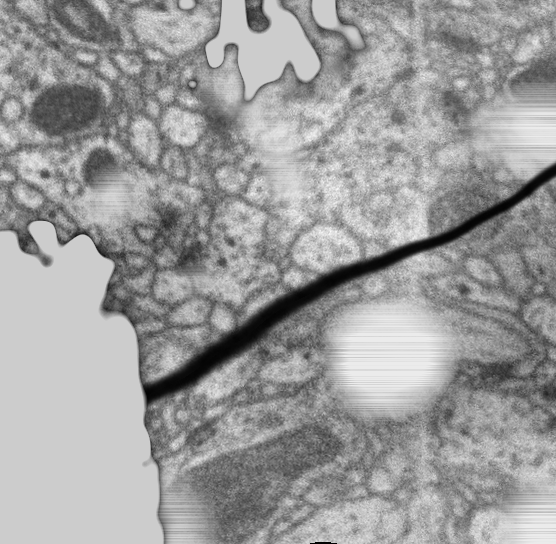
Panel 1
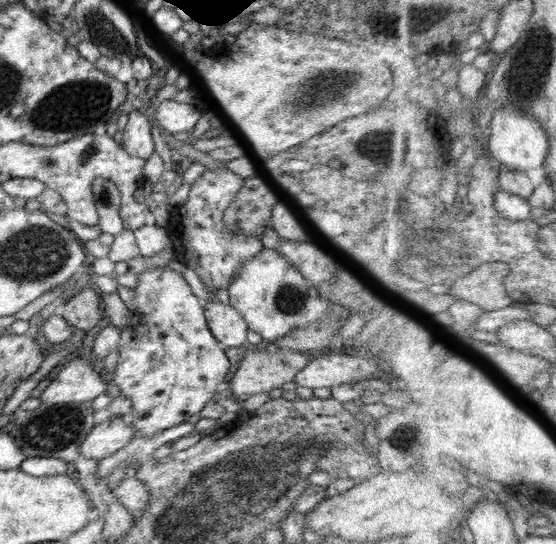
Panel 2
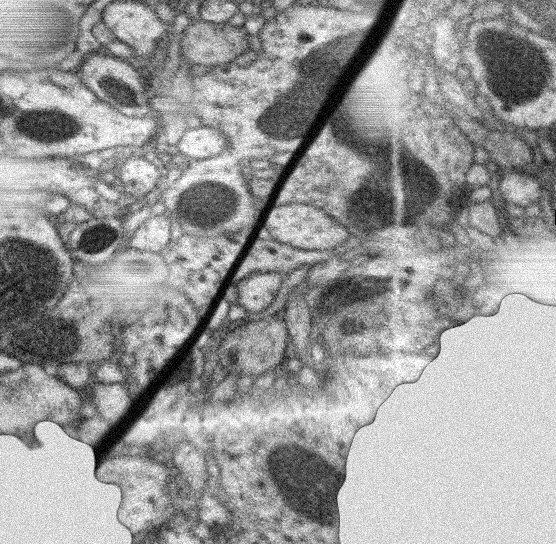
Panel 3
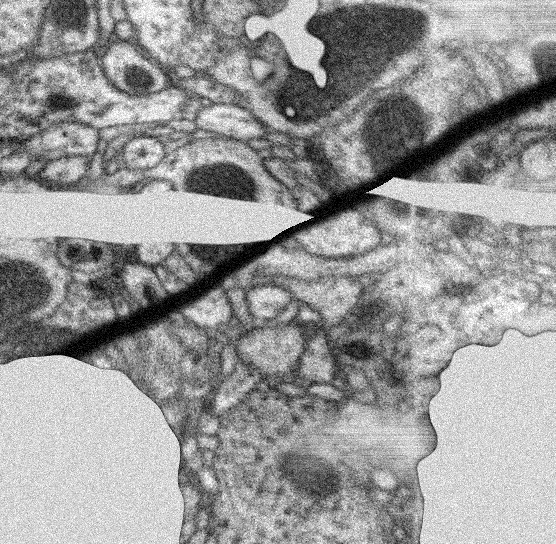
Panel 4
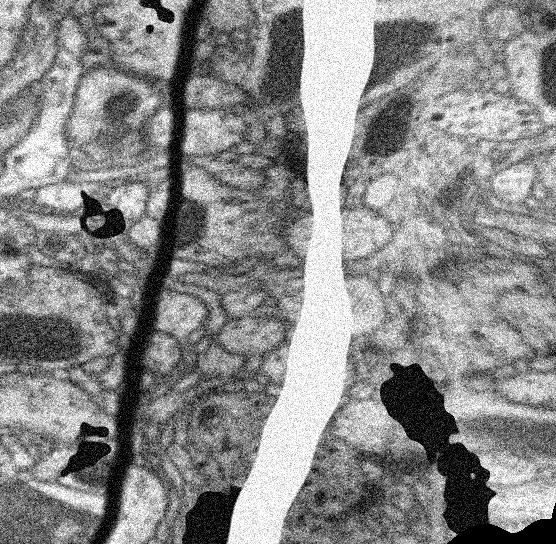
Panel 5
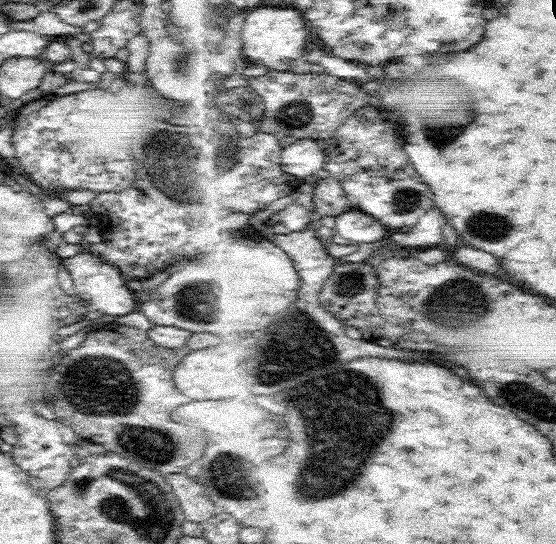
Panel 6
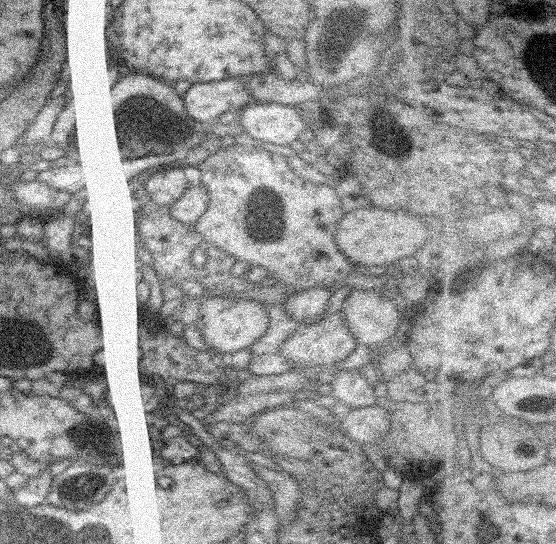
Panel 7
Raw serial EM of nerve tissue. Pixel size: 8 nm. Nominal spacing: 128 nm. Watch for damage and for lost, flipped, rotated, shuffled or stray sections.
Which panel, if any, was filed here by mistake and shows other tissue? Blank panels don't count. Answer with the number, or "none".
6

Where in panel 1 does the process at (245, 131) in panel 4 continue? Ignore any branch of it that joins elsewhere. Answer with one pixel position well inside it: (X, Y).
(178, 127)

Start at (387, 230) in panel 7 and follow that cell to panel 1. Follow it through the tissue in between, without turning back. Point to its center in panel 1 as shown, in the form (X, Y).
(333, 252)

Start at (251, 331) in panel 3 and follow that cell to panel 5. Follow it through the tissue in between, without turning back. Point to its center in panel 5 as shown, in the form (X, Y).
(254, 336)

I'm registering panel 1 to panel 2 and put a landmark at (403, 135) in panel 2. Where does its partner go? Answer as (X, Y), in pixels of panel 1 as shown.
(425, 114)

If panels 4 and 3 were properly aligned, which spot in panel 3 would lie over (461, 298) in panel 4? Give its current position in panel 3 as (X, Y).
(447, 288)

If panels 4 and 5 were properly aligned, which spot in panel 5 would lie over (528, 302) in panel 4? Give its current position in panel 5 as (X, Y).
(544, 285)

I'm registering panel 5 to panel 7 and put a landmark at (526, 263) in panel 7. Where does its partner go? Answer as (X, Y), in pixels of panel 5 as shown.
(480, 256)

